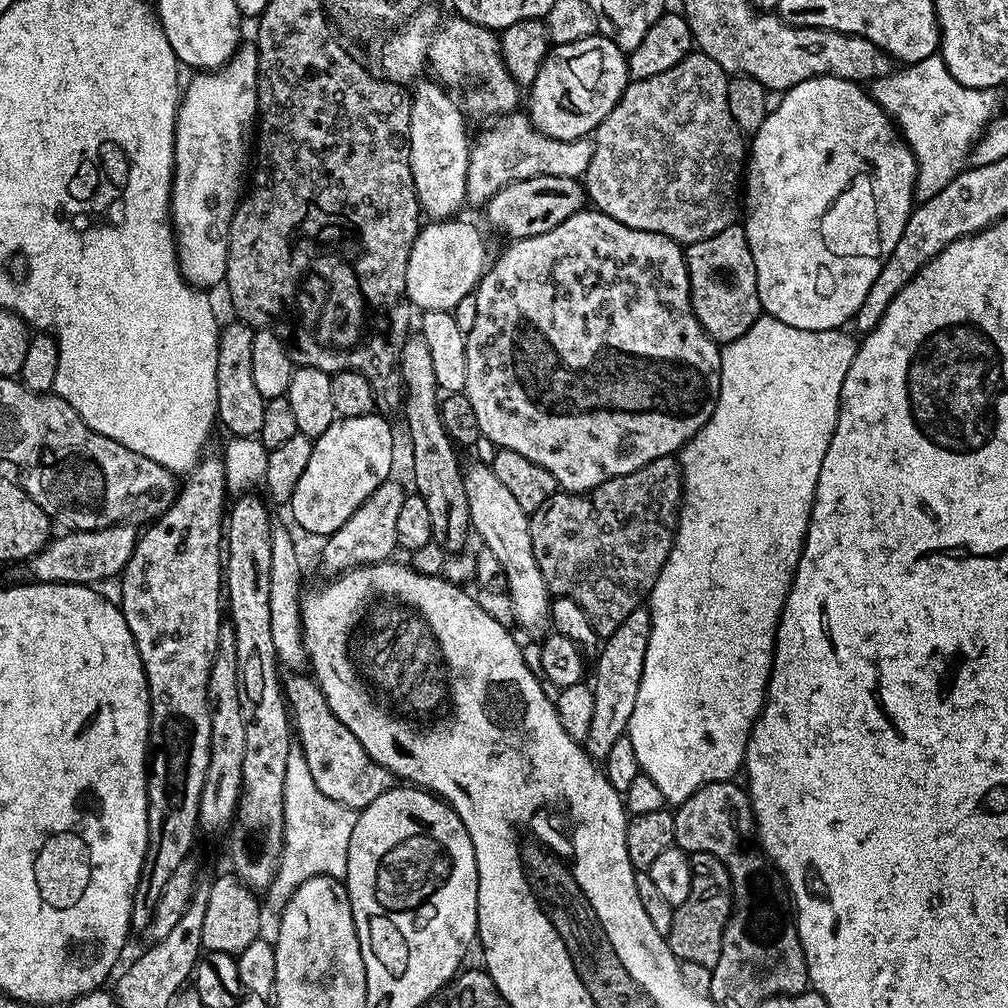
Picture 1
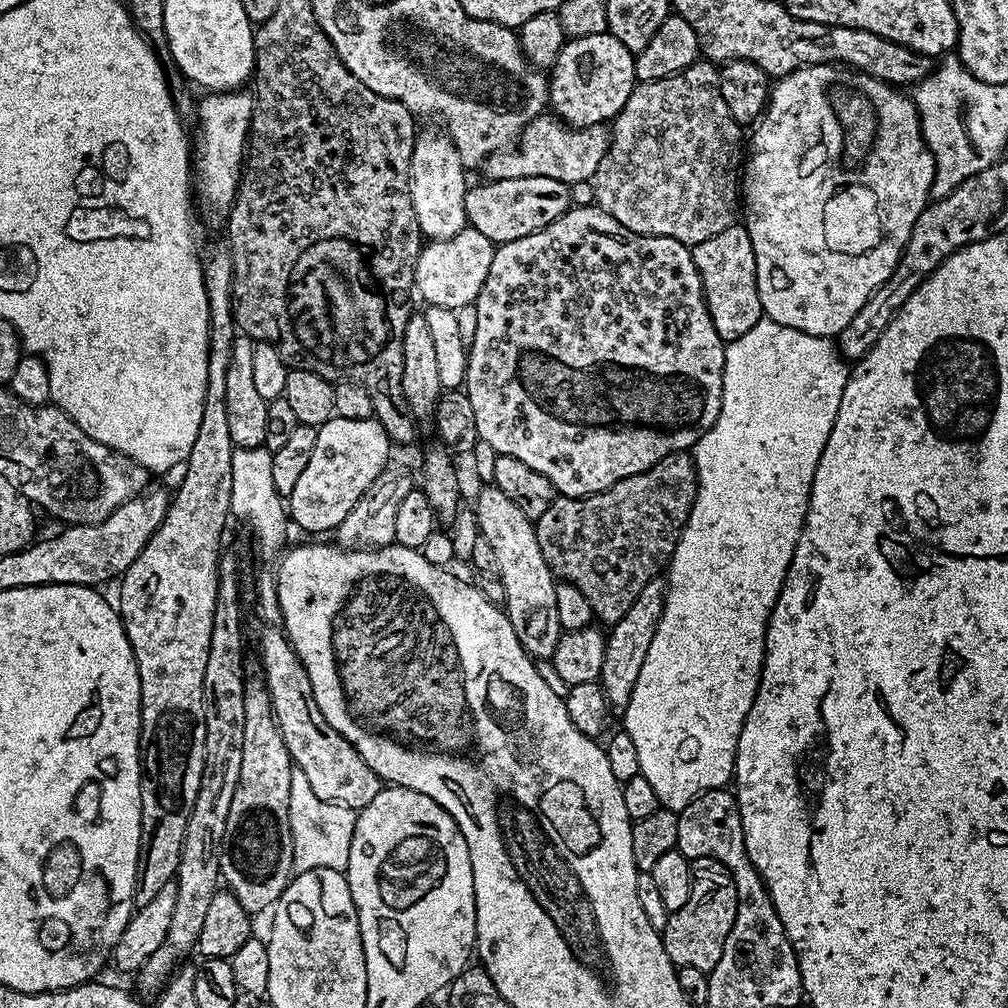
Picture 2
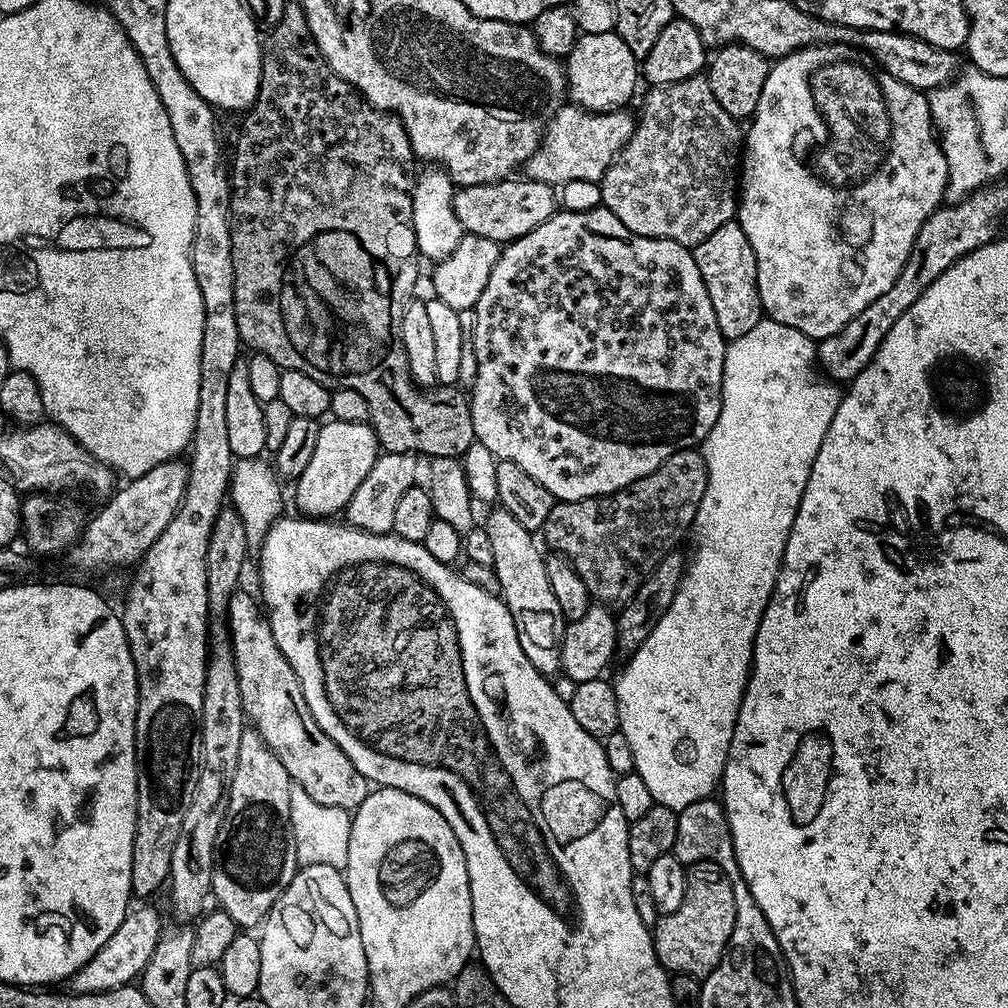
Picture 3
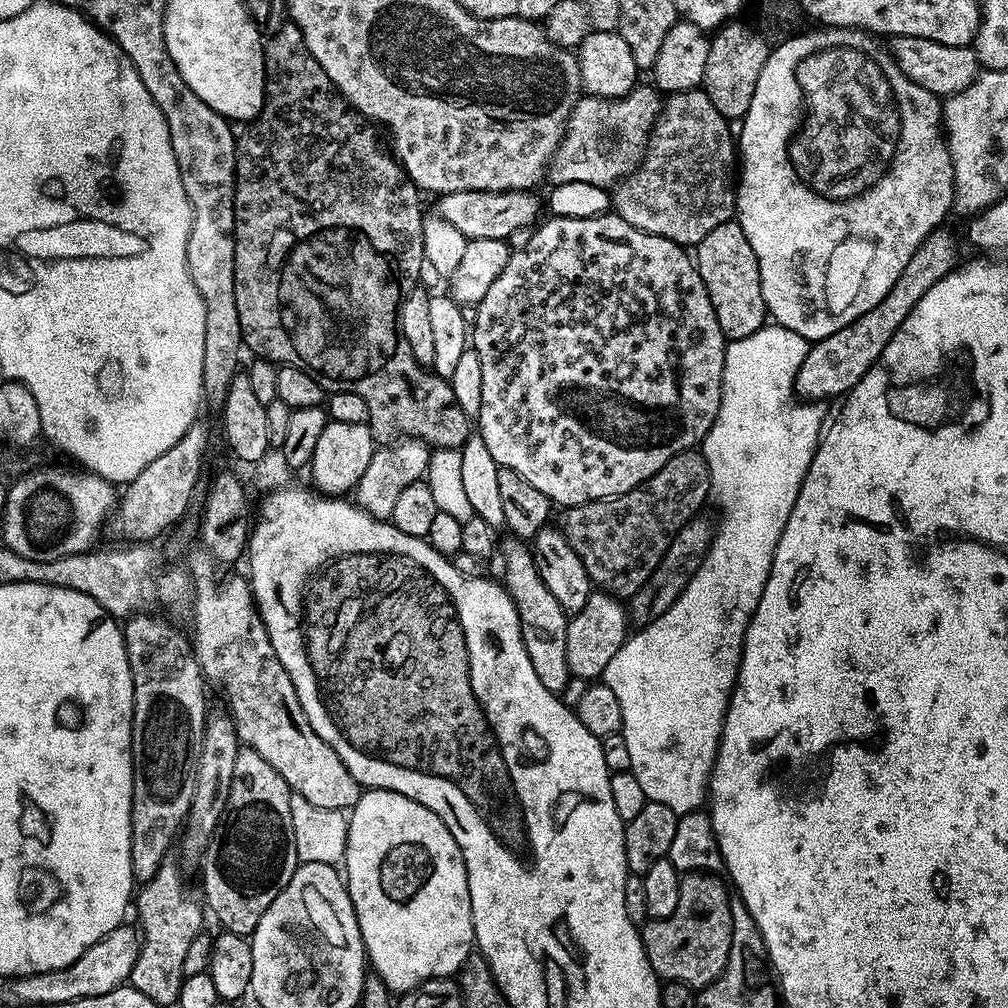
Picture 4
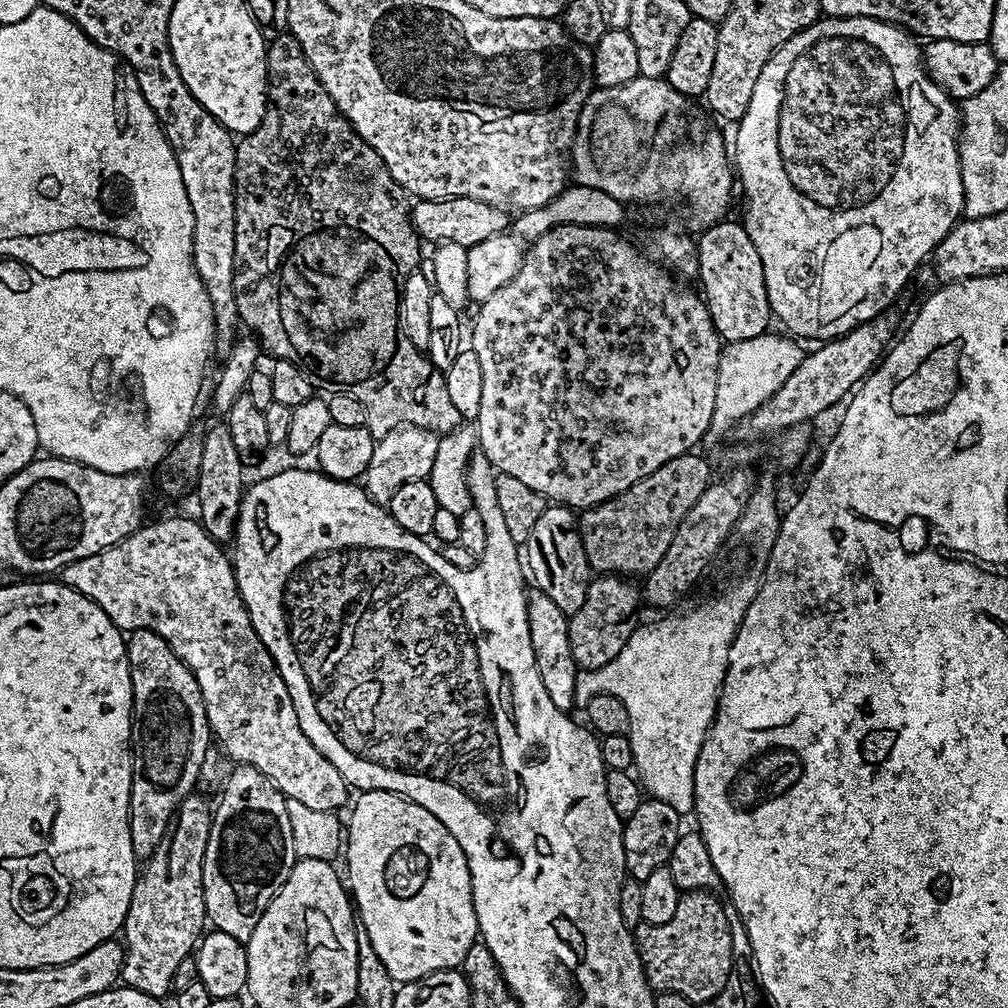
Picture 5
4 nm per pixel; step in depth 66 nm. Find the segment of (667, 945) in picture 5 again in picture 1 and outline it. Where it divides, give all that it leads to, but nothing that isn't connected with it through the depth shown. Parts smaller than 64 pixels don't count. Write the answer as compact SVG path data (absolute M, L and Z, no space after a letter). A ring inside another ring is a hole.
M694 852L688 857L692 881L690 894L686 894L686 902L674 909L670 930L667 934L668 945L676 959L686 962L698 962L712 969L718 962L718 954L722 954L722 938L732 913L732 883L726 866L714 854Z

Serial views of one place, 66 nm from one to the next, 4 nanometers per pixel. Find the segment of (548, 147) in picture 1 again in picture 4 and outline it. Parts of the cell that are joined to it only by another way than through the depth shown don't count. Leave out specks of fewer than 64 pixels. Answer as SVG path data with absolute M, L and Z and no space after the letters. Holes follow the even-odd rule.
M637 86L624 96L614 98L581 95L580 101L568 115L568 125L564 128L564 137L558 150L552 155L552 163L546 173L547 179L552 179L553 185L562 182L590 182L594 186L606 189L619 184L644 159L648 138L652 134L652 127L656 125L657 116L660 115L661 93L655 87L647 87Z

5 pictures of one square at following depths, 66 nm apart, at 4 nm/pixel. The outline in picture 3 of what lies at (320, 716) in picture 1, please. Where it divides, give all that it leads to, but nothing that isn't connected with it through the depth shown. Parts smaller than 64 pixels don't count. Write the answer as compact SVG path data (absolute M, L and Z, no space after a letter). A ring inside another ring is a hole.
M237 590L234 598L228 607L228 632L232 636L232 649L236 659L236 669L238 670L238 686L242 694L242 706L244 715L250 721L251 727L255 728L266 742L274 750L274 754L286 766L288 777L293 784L302 786L314 802L322 802L322 806L338 806L355 810L362 802L366 802L370 791L370 781L362 774L358 774L358 766L342 754L338 742L330 738L314 722L314 714L310 714L310 706L306 706L306 694L302 694L302 682L298 682L298 674L290 666L290 662L278 650L278 642L274 642L272 627L267 619L262 615L261 605L258 600L250 594Z

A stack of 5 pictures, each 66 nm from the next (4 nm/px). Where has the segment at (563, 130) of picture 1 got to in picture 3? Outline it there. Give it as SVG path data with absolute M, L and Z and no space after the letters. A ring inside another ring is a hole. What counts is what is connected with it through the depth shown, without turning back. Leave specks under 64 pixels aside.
M615 31L606 34L583 34L566 58L566 75L566 96L571 103L585 108L588 112L614 112L623 109L627 105L624 103L636 92L638 57Z

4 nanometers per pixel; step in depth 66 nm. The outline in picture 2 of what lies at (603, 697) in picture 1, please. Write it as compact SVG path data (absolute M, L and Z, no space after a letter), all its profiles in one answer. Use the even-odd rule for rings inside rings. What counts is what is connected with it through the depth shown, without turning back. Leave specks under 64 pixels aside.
M654 578L646 582L646 586L642 586L642 594L634 598L634 606L630 606L630 610L626 610L626 614L622 614L622 618L618 618L618 622L607 629L606 654L602 658L598 683L613 709L622 710L628 705L634 682L638 678L638 670L646 660L646 650L650 650L654 630L658 630L658 622L662 618L665 591L666 584L663 579Z

